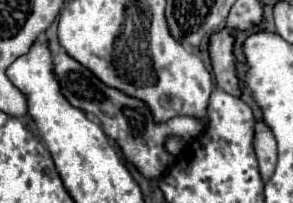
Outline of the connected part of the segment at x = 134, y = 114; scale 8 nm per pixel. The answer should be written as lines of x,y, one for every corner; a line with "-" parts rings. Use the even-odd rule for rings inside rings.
65,50
55,54
53,62
55,62
55,76
57,76
59,84
61,84
63,96
75,108
81,108
83,112
91,112
95,118
99,118
99,122
103,126
103,132
121,146
125,158
129,162
133,162
139,168
139,172
143,176
147,176
147,178
163,176
171,168
171,164
165,162
167,160
167,152
163,148
167,138
181,136
185,140
193,140
193,138
197,138
203,132
203,124
199,124
199,120
189,118
189,116
175,116
175,118
167,120
165,124
155,122
151,110
147,108
147,104
143,100
127,96
125,92
121,92
117,88
105,86
103,82
99,82
99,78
91,70
81,66

